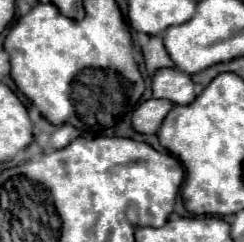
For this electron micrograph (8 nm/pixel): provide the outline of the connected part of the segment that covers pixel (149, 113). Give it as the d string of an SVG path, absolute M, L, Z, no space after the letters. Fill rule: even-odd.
M148 99L144 101L136 111L134 111L134 117L132 117L132 127L138 131L138 133L146 133L146 135L152 135L152 133L158 133L158 127L162 125L164 117L168 115L168 111L172 109L174 103L170 103L168 99Z

